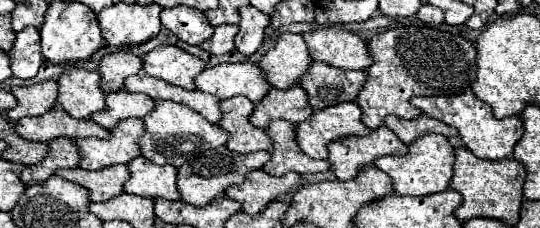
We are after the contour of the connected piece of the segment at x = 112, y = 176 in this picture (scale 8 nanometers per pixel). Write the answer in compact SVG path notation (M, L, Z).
M115 165L101 171L85 171L85 169L59 169L59 177L79 183L89 189L91 201L107 201L123 193L125 181L131 177L127 165Z

